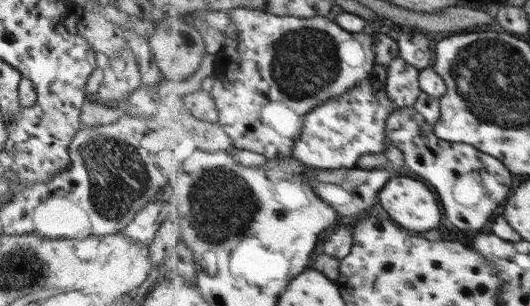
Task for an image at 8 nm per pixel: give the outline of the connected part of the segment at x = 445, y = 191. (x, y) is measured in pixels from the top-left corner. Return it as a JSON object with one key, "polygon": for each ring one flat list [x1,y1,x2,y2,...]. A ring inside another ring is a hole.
{"polygon":[[400,107,390,116,386,147,402,149,406,166,434,186,432,189,438,192,446,216,462,230,484,230,494,212,512,192,514,176,501,160,471,145,441,140,433,133,433,126,414,107]]}

